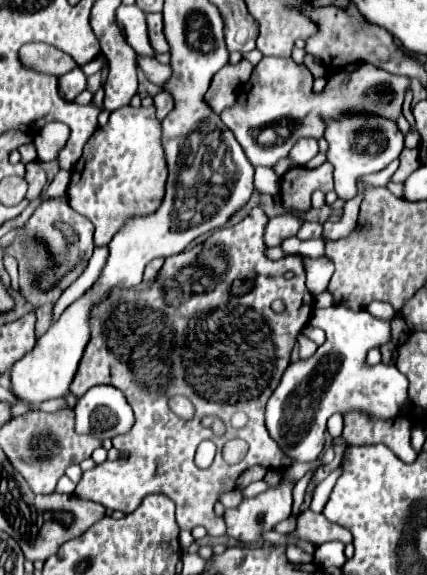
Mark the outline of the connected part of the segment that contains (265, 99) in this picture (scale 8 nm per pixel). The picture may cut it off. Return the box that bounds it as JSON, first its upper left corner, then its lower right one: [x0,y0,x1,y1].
[220,58,408,168]

